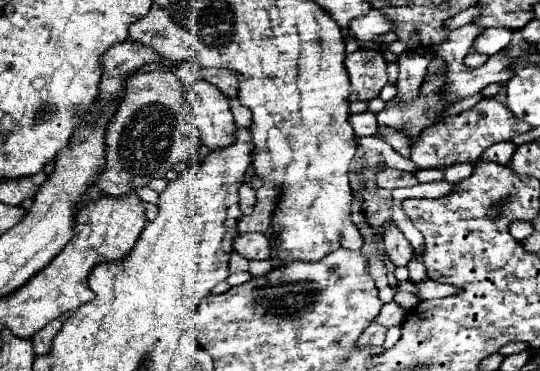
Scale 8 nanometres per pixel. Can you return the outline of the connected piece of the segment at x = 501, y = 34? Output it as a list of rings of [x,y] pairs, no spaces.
[[[493,27],[493,29],[485,29],[481,35],[477,35],[473,39],[473,47],[471,51],[483,53],[483,55],[495,55],[501,49],[505,49],[511,43],[511,29],[505,27]]]

